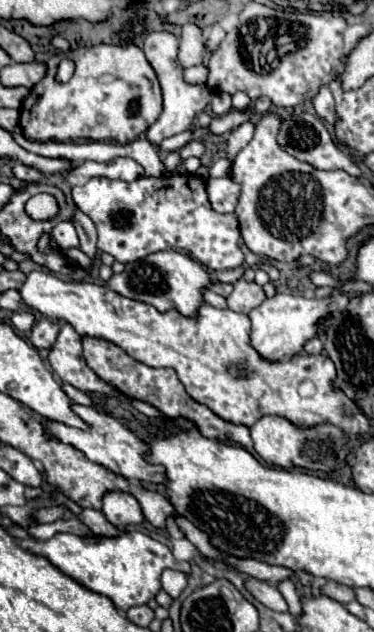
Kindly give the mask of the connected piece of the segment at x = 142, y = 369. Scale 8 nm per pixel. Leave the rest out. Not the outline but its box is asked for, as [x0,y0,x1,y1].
[82,337,252,451]

